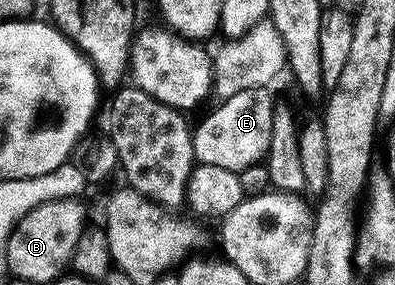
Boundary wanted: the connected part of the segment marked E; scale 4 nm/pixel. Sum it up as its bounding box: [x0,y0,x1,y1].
[192,88,276,173]

